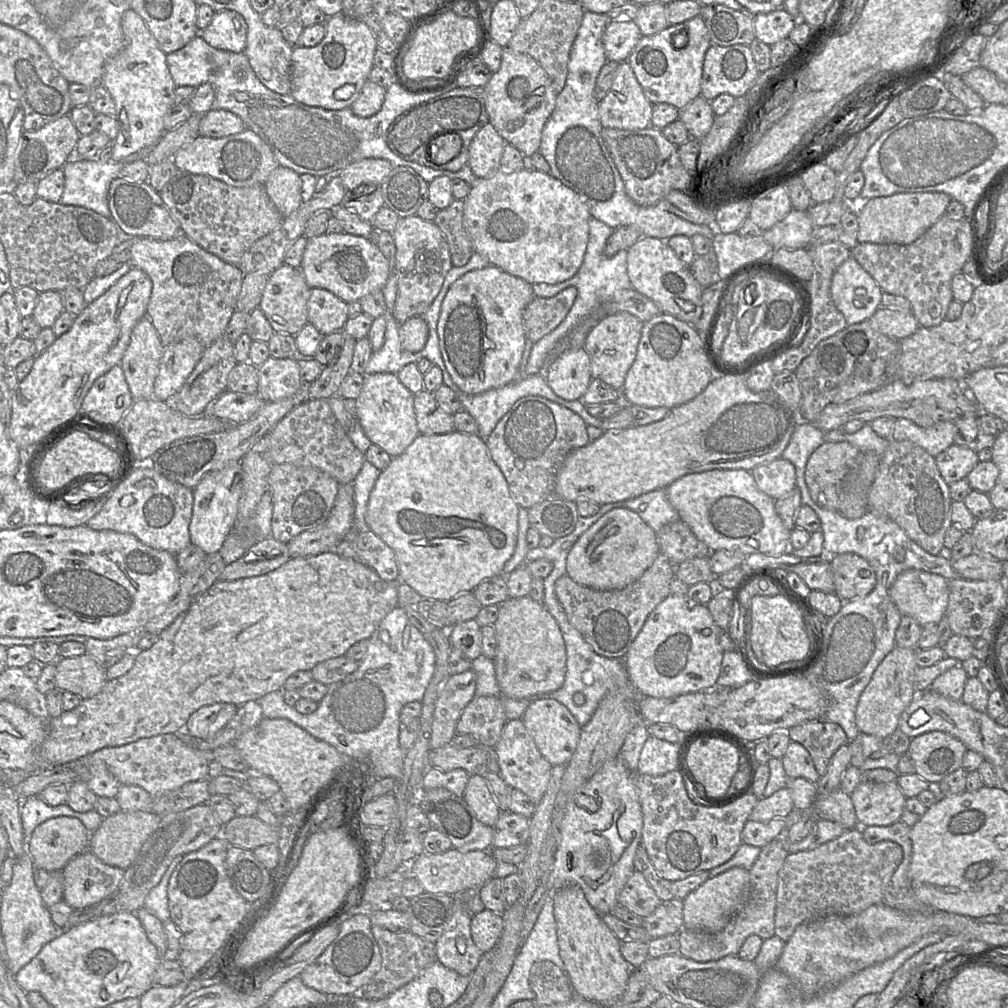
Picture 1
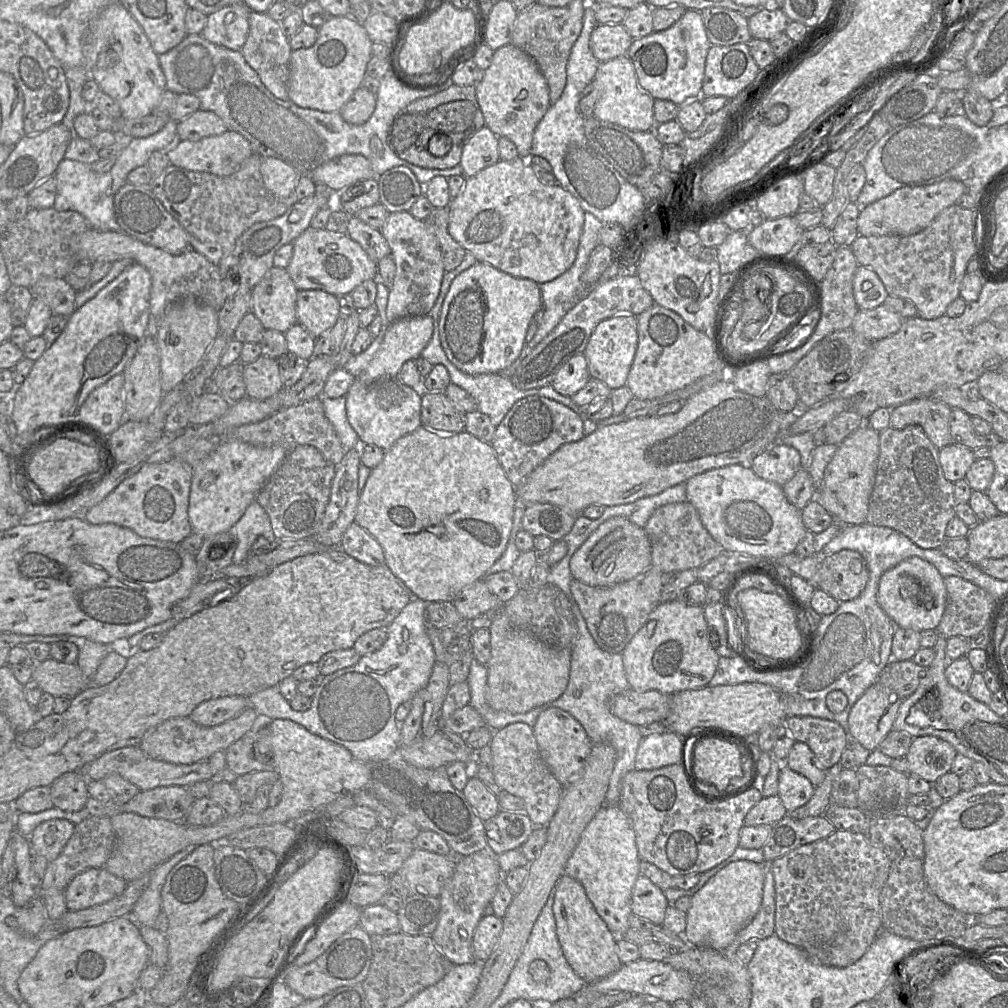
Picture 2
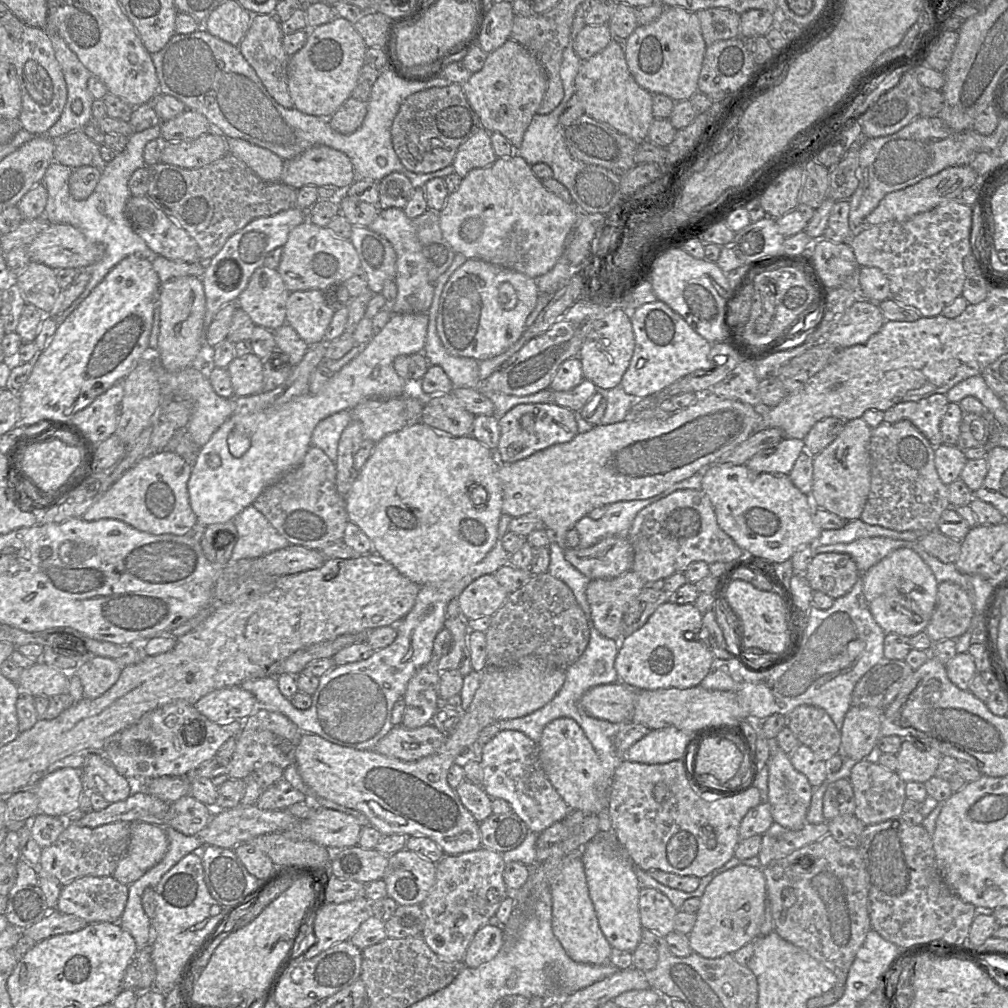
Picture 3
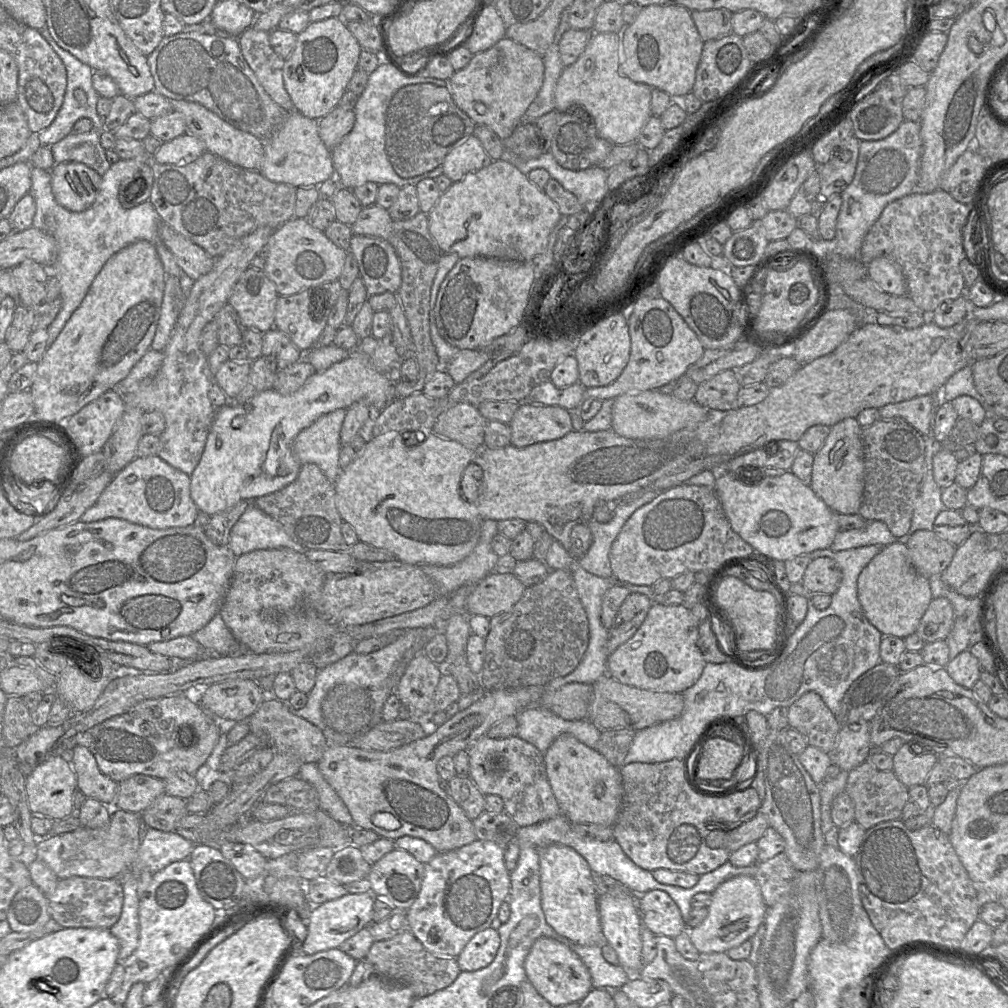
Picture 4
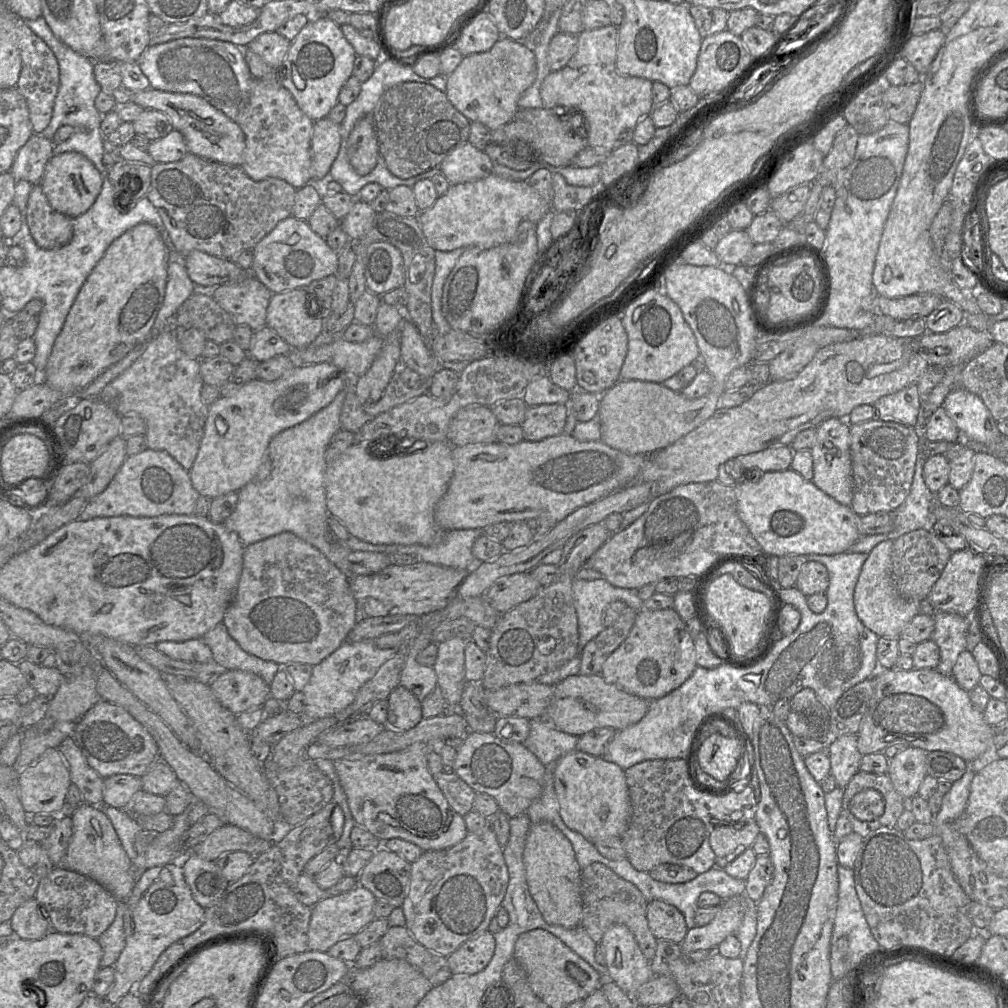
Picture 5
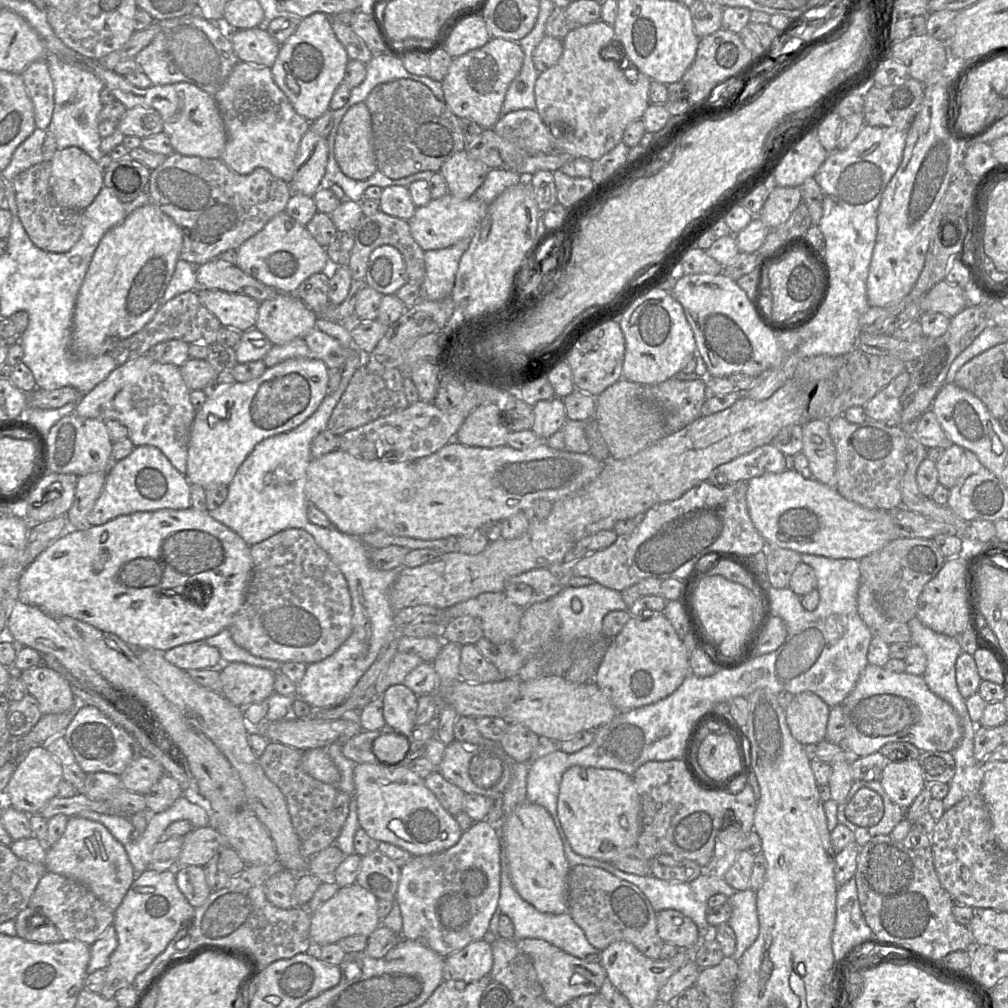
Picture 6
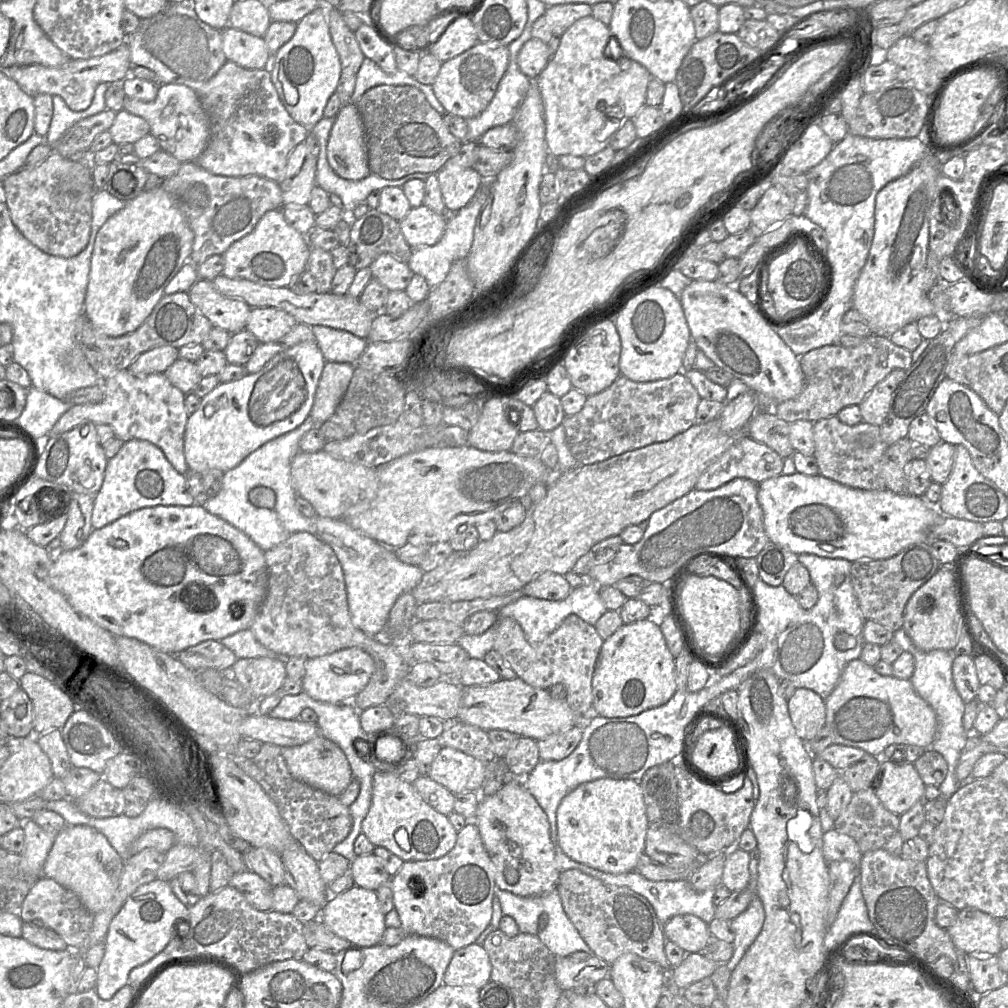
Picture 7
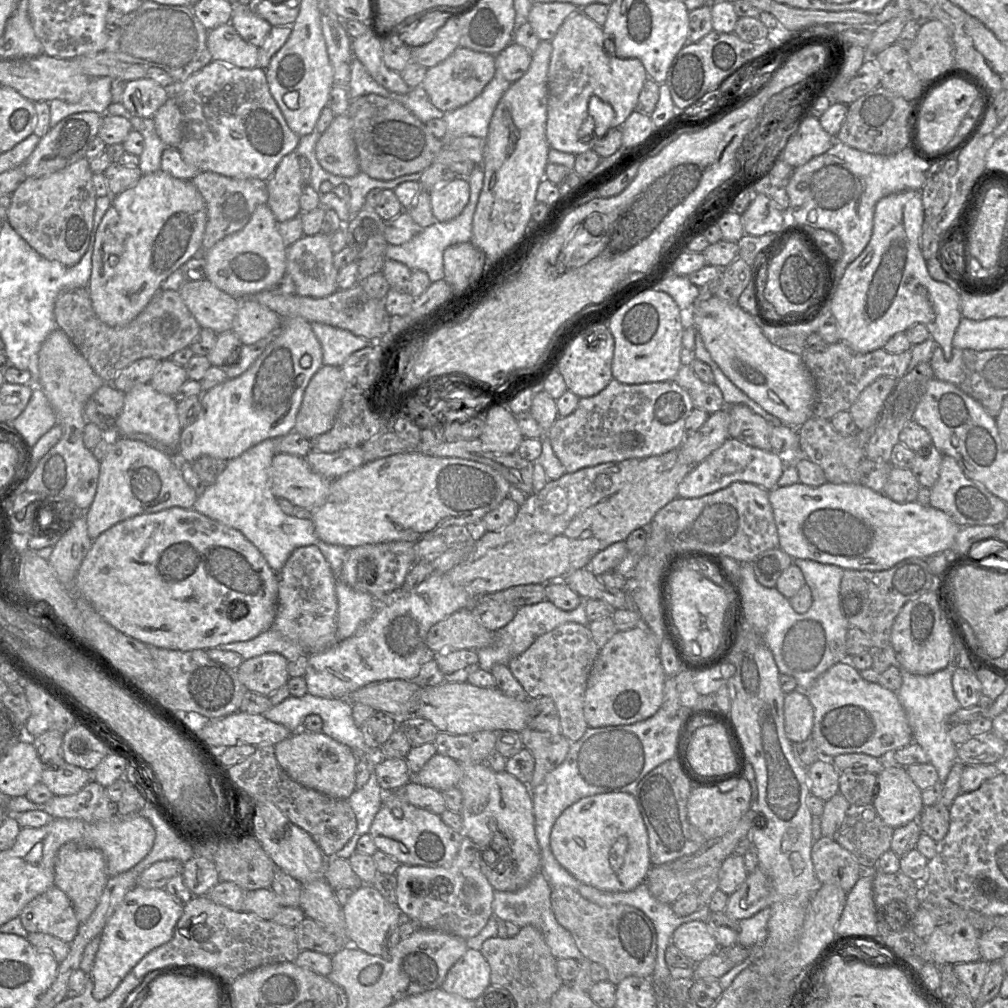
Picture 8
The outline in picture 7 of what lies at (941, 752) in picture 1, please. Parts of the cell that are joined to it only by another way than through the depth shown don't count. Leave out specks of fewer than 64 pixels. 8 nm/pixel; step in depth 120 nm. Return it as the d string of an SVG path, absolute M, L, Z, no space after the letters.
M882 760L874 791L882 805L900 816L918 801L924 800L926 785L920 778L914 764L894 764Z

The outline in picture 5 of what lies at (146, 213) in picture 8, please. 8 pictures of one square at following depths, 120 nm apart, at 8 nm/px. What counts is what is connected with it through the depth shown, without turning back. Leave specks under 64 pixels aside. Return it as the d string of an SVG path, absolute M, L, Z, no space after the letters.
M139 223L136 226L130 228L120 237L115 239L105 251L103 257L99 260L96 266L93 268L86 281L82 285L70 311L66 317L64 325L57 336L51 354L49 356L47 365L42 373L42 379L51 388L59 391L65 398L75 398L76 394L96 379L107 368L123 359L130 351L135 347L143 344L152 336L152 328L156 320L157 314L162 306L166 283L167 283L167 267L169 263L169 251L165 245L160 232L156 227L149 223Z

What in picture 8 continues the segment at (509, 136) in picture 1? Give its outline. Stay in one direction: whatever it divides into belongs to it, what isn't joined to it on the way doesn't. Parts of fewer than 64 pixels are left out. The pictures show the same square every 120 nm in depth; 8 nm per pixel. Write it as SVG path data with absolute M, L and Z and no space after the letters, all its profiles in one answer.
M458 47L443 62L428 68L421 88L430 102L443 112L455 110L475 99L496 74L495 56Z

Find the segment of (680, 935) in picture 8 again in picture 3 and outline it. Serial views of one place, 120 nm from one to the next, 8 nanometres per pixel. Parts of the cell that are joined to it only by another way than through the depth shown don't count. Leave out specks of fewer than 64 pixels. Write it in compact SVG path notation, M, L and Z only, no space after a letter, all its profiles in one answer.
M641 888L639 914L643 928L665 937L674 931L674 920L678 912L667 896L654 888Z

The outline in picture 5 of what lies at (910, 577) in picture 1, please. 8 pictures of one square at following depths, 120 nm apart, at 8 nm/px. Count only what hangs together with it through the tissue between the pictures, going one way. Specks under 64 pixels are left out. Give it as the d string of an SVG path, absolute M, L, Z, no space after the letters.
M893 540L878 543L865 560L854 590L854 608L860 621L878 637L899 638L904 627L920 612L918 600L903 598L894 583L891 553Z

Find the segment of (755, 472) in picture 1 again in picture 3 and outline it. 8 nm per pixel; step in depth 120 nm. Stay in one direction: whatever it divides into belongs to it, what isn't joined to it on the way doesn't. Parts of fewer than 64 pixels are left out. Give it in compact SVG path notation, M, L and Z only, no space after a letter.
M783 438L775 446L755 454L745 465L753 472L788 475L803 448L803 440Z

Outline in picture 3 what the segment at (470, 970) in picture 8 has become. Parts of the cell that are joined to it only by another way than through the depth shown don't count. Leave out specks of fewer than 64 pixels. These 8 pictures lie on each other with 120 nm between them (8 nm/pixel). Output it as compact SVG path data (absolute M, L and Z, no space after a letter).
M486 924L481 927L470 942L463 964L469 968L476 968L492 960L501 949L504 933L500 926Z

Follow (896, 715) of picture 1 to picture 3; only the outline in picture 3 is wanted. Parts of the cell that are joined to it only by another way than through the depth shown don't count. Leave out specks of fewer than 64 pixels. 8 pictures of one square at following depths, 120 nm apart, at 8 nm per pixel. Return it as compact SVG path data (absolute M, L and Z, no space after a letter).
M851 706L841 733L841 755L857 762L864 760L881 738L884 711L874 707Z

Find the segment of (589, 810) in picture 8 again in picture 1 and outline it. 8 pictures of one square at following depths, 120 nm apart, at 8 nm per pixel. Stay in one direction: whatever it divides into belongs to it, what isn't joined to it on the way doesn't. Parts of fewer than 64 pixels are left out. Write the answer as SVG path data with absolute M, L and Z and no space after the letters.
M534 697L521 720L533 738L541 755L552 765L567 765L577 747L581 726L570 711L551 698Z

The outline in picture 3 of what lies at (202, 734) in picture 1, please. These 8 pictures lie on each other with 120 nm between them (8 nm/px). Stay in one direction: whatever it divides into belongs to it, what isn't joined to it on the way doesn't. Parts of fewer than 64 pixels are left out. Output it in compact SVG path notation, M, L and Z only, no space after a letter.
M241 686L214 690L200 698L195 709L218 724L236 720L245 721L258 708L255 696Z

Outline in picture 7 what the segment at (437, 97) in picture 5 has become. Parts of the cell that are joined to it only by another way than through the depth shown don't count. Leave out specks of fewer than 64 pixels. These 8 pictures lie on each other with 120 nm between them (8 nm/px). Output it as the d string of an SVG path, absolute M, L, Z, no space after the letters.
M378 85L368 89L355 104L363 122L370 173L382 178L394 180L417 172L437 174L462 147L462 141L444 123L443 115L430 105L425 95L416 87Z

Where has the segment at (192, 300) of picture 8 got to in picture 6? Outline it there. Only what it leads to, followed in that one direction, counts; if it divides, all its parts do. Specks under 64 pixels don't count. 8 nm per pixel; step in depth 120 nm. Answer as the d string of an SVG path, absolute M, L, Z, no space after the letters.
M202 287L195 291L200 302L220 321L222 327L242 332L255 327L260 303L253 298Z

